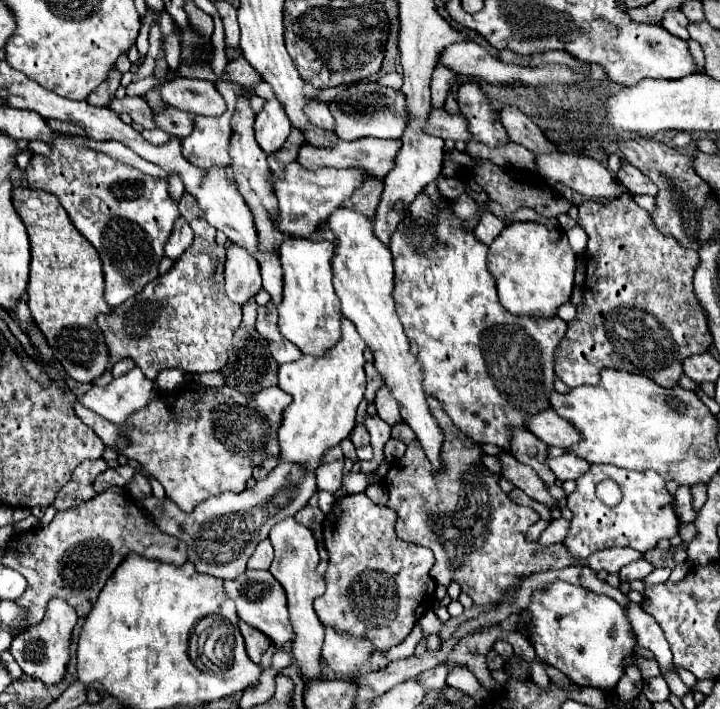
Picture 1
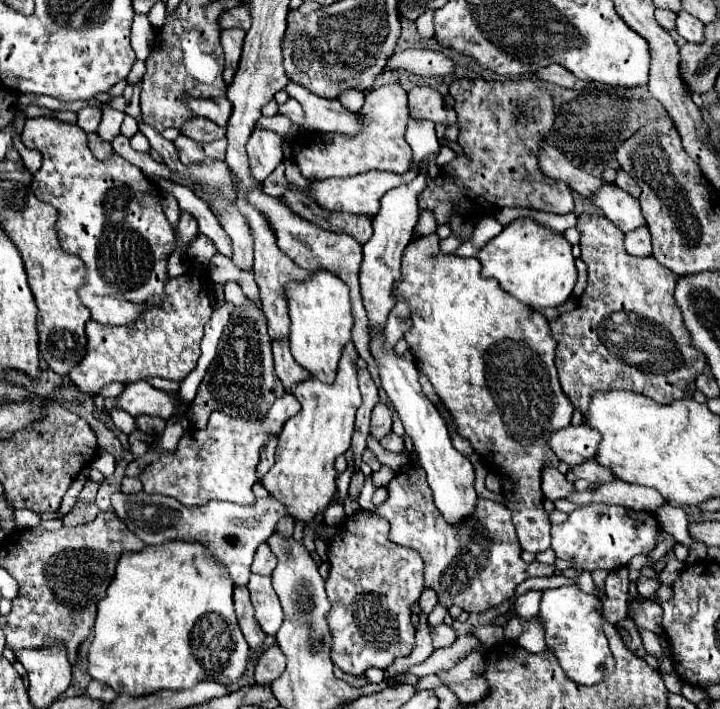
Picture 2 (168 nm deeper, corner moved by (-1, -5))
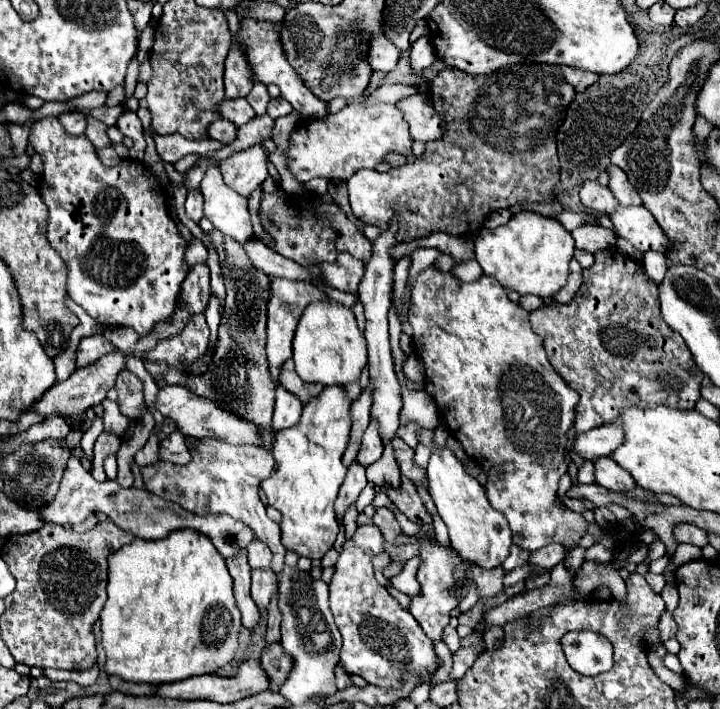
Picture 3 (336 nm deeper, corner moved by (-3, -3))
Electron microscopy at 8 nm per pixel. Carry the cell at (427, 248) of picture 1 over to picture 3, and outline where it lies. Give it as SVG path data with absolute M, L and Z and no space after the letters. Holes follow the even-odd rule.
M433 267L425 269L413 283L413 297L411 297L411 307L409 307L409 323L413 327L413 343L415 343L415 355L423 361L423 369L425 369L425 381L429 385L425 385L425 391L435 399L439 413L445 421L445 425L449 427L449 431L457 437L457 441L461 443L463 451L467 453L467 457L475 459L481 469L487 475L487 483L483 485L485 495L489 499L489 503L501 511L513 531L513 543L525 551L537 551L549 543L559 543L565 545L567 551L575 549L579 539L583 537L583 529L587 529L587 521L575 513L565 509L563 505L555 503L557 501L557 485L559 479L567 473L567 461L565 461L565 449L567 449L567 431L573 425L573 417L575 417L575 405L579 395L575 393L575 389L571 389L563 377L553 369L553 365L547 359L547 351L543 347L543 339L539 335L535 335L531 331L529 325L529 311L525 311L519 303L513 303L507 299L505 289L499 285L499 281L495 281L493 277L481 277L475 283L461 283L459 279L455 279L451 273L441 273Z

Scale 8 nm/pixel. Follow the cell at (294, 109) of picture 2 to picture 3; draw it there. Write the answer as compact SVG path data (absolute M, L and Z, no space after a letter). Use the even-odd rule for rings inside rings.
M277 97L277 99L271 99L269 105L267 105L267 115L271 115L273 119L279 119L283 115L289 115L291 113L291 103L283 97Z

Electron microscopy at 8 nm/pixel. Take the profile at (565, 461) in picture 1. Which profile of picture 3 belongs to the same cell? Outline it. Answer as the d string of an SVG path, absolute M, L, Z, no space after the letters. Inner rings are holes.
M601 457L595 461L595 481L605 489L619 493L627 493L637 487L631 473L623 471L621 465L617 465L611 457Z

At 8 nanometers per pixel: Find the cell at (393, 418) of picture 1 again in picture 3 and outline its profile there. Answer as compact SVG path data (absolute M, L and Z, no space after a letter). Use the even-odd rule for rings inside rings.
M371 421L371 425L367 427L367 431L365 431L365 435L363 435L357 461L359 461L359 465L369 467L371 463L375 463L375 461L381 457L381 453L383 453L381 437L379 437L379 431L377 431L375 421Z

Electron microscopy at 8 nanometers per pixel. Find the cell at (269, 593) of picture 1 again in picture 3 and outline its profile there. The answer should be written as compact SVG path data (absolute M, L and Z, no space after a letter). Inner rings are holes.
M255 569L251 573L251 597L257 603L257 607L265 609L269 605L269 599L275 591L275 573L271 569Z

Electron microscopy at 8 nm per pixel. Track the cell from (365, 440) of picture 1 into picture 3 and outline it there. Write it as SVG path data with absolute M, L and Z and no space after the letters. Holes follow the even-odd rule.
M403 479L401 487L399 489L387 489L387 495L397 505L397 509L407 515L409 521L419 523L419 525L433 525L433 519L431 519L429 511L425 509L415 485L411 485L411 481Z

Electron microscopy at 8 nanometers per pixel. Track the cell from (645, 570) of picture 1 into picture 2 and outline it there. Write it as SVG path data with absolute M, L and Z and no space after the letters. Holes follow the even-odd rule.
M639 577L637 579L637 591L639 591L639 595L641 597L645 597L645 599L649 599L657 589L659 589L659 581L657 579L649 579L649 577Z

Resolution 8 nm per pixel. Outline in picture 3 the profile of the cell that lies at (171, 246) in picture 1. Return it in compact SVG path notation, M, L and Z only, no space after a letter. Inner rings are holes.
M193 189L187 193L187 201L185 201L185 209L187 215L197 223L203 217L203 193L199 189Z

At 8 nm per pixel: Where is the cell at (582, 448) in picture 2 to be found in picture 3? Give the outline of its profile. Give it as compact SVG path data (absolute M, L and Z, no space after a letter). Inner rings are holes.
M607 423L595 427L575 441L575 451L585 461L597 461L599 457L609 457L623 443L623 427L617 423Z

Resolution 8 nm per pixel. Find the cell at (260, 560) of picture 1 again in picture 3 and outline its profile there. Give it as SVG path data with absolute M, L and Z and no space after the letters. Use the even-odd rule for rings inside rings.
M255 539L255 541L251 541L247 551L249 551L249 565L251 565L251 569L269 569L269 565L271 565L271 551L269 551L267 545L263 545L259 539Z

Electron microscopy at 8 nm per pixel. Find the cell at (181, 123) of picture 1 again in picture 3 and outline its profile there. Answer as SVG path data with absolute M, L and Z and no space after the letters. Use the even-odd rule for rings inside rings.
M217 119L217 121L209 127L209 137L211 137L211 139L217 139L217 141L221 141L221 143L225 143L225 145L229 145L229 143L233 143L235 137L237 137L237 125L231 123L231 121L227 121L227 119Z

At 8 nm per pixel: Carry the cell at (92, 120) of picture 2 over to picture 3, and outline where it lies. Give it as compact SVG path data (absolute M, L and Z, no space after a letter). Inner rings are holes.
M63 113L63 115L59 115L57 117L59 119L59 123L63 125L63 129L65 129L65 133L69 133L69 135L83 135L83 131L85 131L85 115L83 113Z

